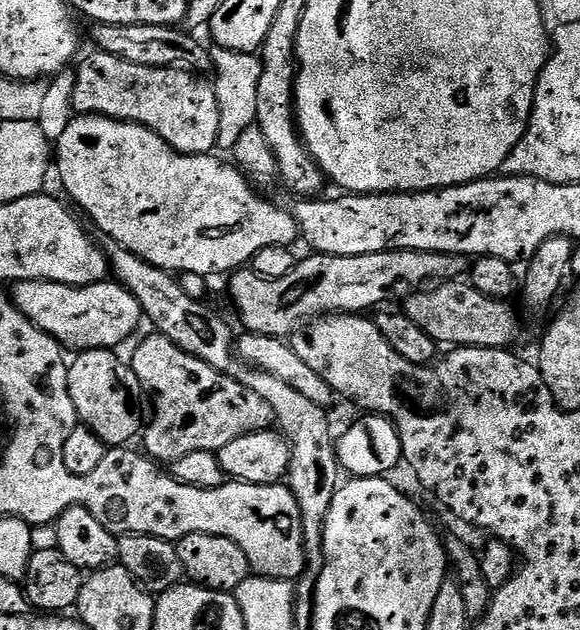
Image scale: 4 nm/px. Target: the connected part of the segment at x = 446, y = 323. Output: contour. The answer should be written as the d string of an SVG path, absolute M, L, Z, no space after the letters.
M441 281L428 289L413 292L404 300L403 310L423 333L430 335L439 345L449 343L454 347L499 347L512 348L521 323L513 312L512 302L492 299L477 290L469 281Z

